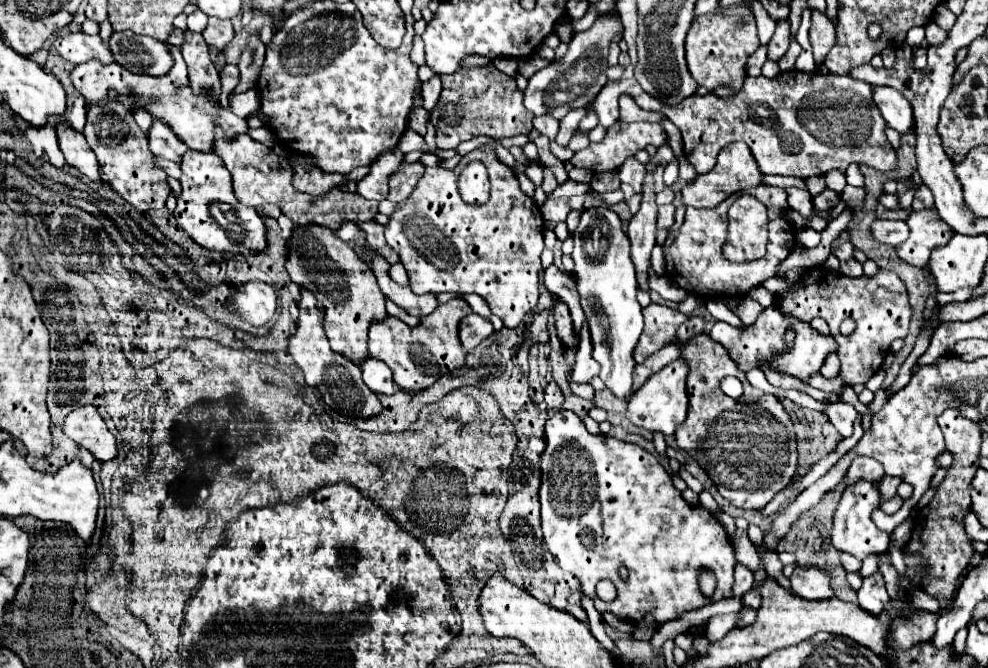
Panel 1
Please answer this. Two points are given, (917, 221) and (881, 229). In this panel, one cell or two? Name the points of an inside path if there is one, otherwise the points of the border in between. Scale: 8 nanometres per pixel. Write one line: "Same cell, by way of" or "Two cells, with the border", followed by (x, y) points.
Two cells, with the border (894, 247), (898, 246), (899, 244), (902, 244), (909, 237), (909, 227), (906, 225), (905, 221)

